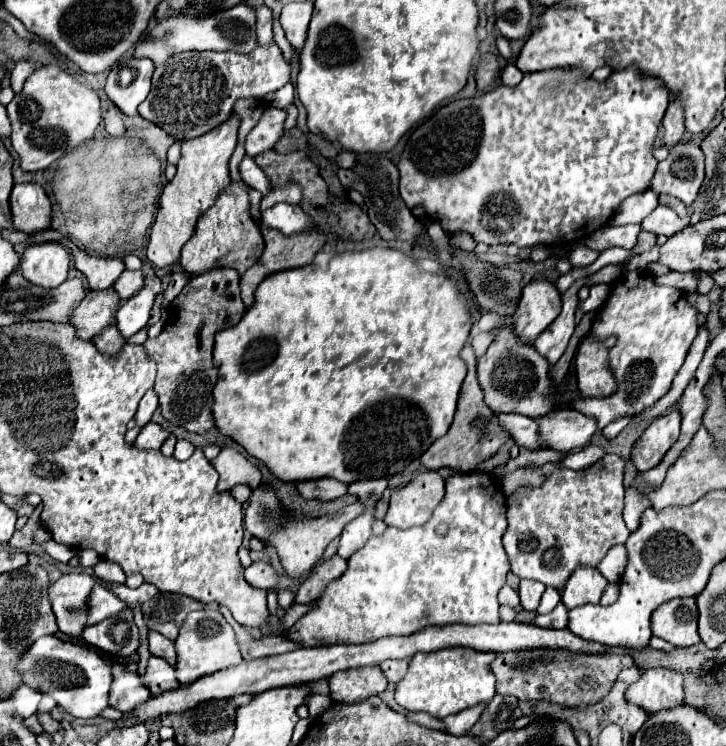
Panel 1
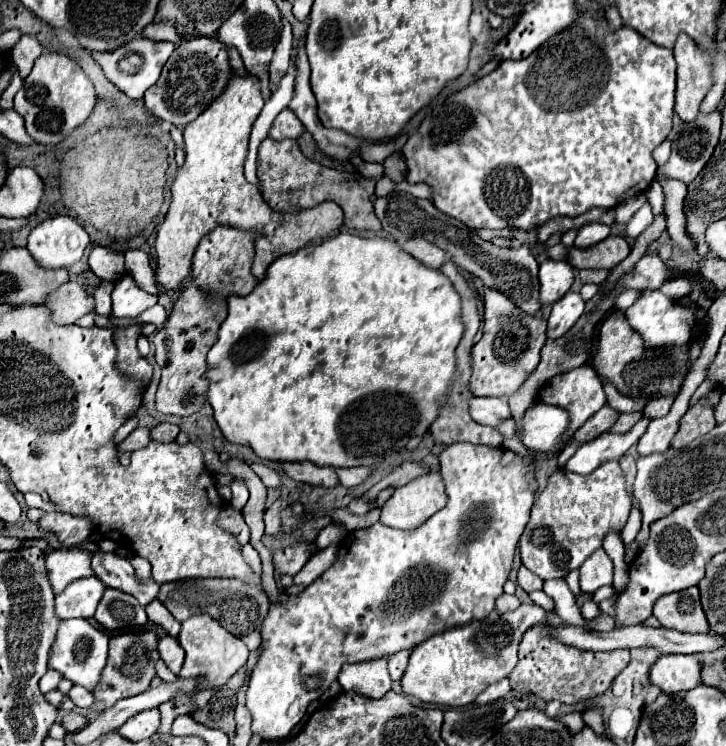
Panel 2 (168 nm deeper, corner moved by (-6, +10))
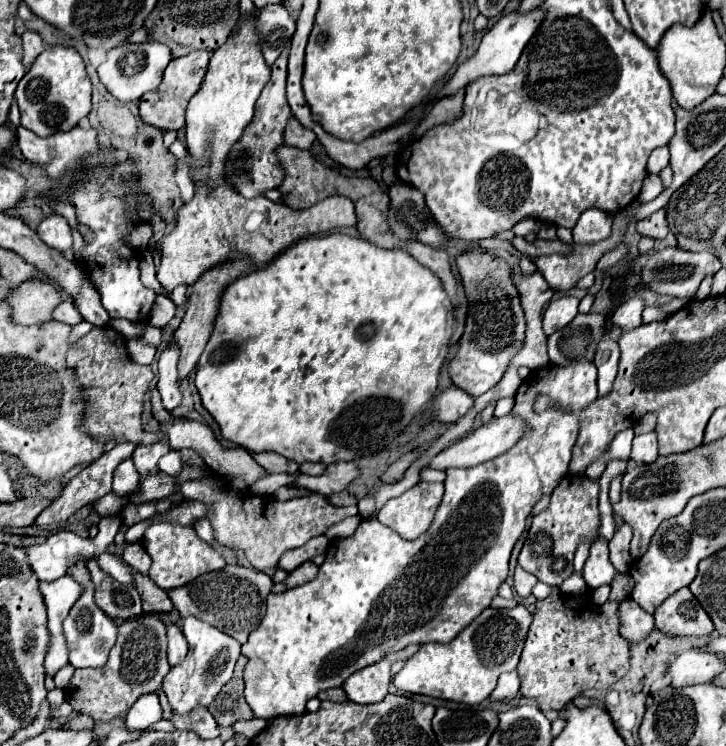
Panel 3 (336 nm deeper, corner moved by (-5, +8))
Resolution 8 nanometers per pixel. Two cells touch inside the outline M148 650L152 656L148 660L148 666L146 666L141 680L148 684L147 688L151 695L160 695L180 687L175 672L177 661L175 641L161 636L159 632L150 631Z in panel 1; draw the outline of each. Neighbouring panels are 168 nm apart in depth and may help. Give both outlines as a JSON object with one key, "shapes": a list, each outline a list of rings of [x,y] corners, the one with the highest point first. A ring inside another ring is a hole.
{"shapes":[[[[150,631],[148,634],[148,650],[152,656],[162,657],[170,666],[175,667],[177,661],[175,641],[166,638],[166,636],[161,636],[159,632]]],[[[151,656],[147,664],[141,680],[148,684],[147,688],[151,695],[160,695],[180,687],[178,678],[176,678],[175,667],[170,666],[162,657]]]]}

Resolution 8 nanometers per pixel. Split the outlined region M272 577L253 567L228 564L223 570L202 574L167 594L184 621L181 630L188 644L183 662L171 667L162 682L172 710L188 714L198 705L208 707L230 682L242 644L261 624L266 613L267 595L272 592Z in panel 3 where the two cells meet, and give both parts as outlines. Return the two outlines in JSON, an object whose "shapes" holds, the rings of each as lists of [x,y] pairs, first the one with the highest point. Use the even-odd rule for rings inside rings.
{"shapes":[[[[228,564],[223,570],[202,574],[184,586],[167,591],[167,594],[183,619],[191,616],[204,620],[240,644],[245,644],[251,632],[258,628],[265,617],[266,599],[272,587],[272,577],[263,571]]],[[[188,616],[183,621],[181,630],[188,644],[188,652],[183,662],[171,667],[171,671],[162,682],[172,710],[188,714],[198,705],[208,707],[222,688],[230,682],[237,660],[242,656],[242,644],[204,620]]]]}

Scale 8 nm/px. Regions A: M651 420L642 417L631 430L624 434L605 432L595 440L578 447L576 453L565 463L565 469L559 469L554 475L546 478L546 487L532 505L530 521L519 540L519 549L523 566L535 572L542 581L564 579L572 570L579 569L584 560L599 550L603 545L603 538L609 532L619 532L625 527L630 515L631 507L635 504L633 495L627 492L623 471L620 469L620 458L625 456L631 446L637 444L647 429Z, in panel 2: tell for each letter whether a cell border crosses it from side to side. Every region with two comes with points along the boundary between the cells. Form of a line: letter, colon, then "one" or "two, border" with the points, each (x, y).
A: two, border (618, 461), (612, 458), (602, 462), (587, 474), (575, 473), (565, 469)

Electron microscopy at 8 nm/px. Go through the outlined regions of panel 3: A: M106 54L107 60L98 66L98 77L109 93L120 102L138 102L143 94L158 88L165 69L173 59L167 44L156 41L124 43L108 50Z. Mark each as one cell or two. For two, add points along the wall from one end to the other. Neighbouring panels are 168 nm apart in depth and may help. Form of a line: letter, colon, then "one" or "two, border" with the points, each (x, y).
A: one

